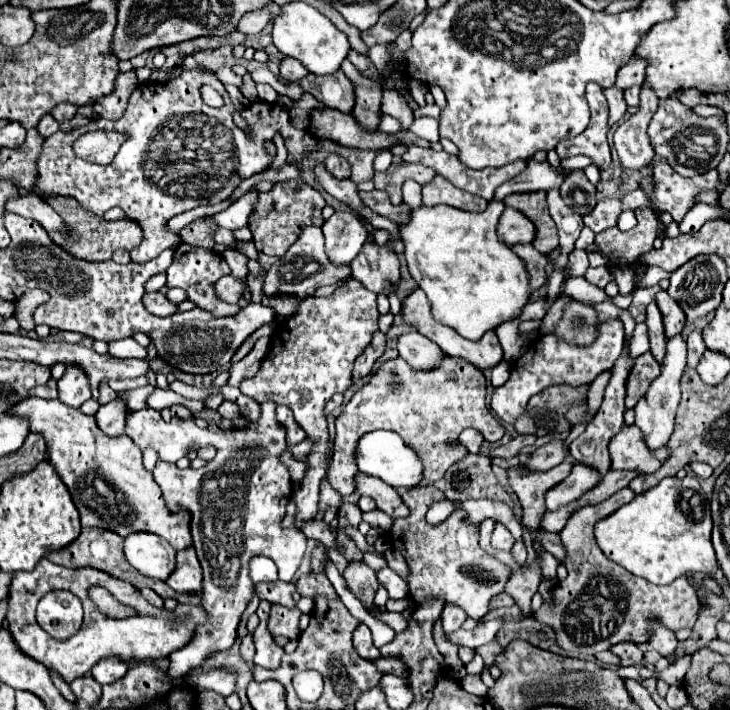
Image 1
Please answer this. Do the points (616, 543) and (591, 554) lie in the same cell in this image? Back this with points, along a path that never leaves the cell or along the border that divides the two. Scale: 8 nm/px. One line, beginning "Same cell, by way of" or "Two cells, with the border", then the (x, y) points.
Two cells, with the border (600, 521), (594, 528), (596, 542), (600, 550), (610, 560), (617, 562), (626, 569)

